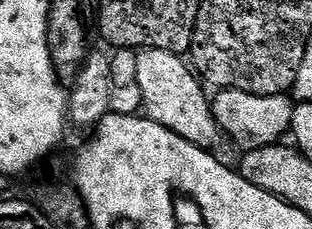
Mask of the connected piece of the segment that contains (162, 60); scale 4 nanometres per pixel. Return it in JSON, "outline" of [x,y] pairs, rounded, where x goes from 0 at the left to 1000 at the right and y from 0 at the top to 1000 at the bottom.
{"outline":[[[455,214],[436,249],[439,389],[465,454],[462,507],[561,572],[577,598],[599,607],[599,624],[625,624],[641,651],[679,655],[683,629],[712,611],[708,550],[683,498],[673,410],[657,410],[660,376],[599,279],[596,253],[548,223],[490,214]]]}

